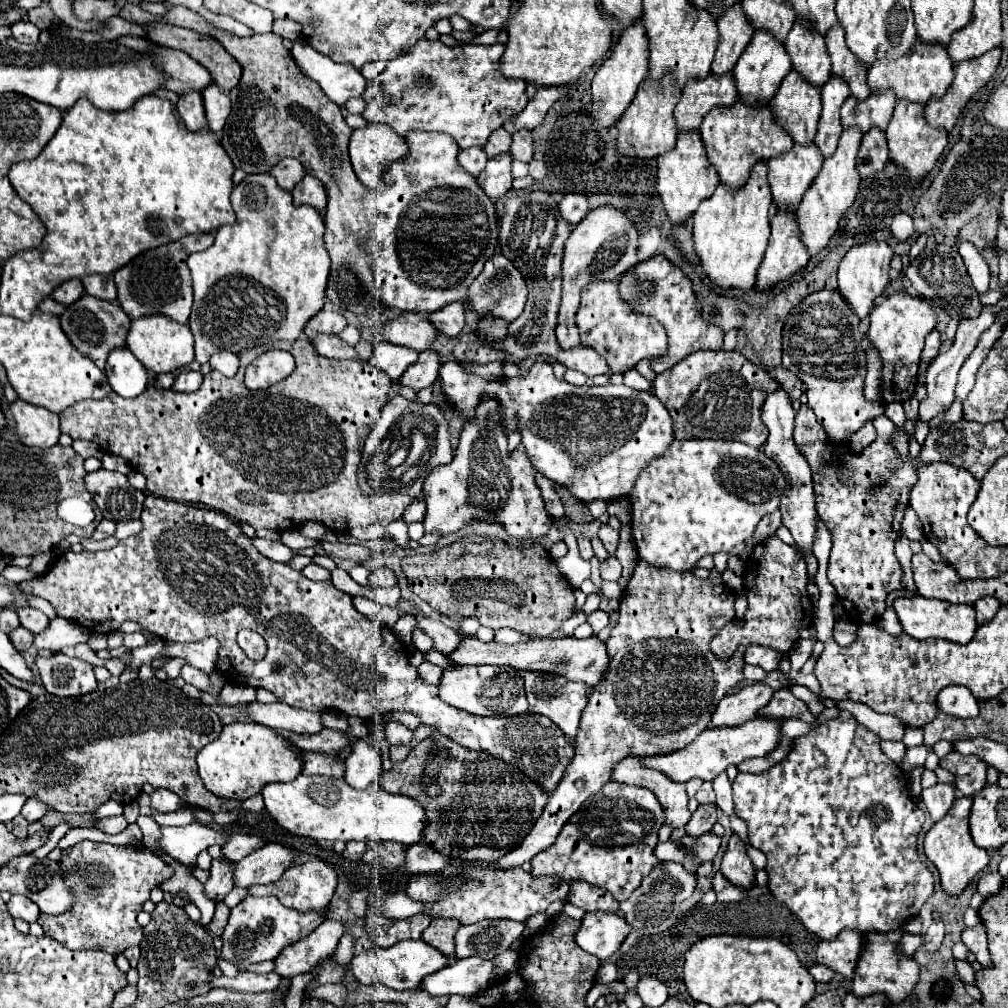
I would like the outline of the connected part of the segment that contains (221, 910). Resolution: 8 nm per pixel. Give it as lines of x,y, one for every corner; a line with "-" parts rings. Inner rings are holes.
218,902
216,904
216,912
214,912
214,918
212,922
208,924
210,932
214,932
216,936
220,936
228,924
228,914
230,914
230,908
224,904
224,902

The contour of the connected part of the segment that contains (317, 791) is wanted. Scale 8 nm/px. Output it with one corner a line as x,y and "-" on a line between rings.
300,774
290,784
266,784
262,788
264,804
268,814
288,832
296,836
308,836
314,840
362,840
362,842
400,842
400,844
416,844
422,842
422,830
426,830
426,812
414,798
406,798
402,794
390,794
384,788
380,788
378,782
368,786
366,790
354,790
350,788
342,778
334,780
328,776
304,776

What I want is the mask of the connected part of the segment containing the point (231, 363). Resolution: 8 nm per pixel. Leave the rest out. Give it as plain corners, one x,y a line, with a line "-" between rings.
218,350
218,354
212,354
208,362
214,370
222,372
224,376
234,376
236,370
238,370
238,356
234,356
232,352

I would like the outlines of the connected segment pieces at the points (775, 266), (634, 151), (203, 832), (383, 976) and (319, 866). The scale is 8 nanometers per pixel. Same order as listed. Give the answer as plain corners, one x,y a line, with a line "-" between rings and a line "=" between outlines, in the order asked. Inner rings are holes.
774,214
772,234
768,240
766,256
758,270
756,286
766,290
780,280
792,280
792,276
808,264
810,256
802,246
802,236
798,230
798,216
794,214
=
662,78
662,86
654,86
654,82
642,82
632,104
622,114
618,122
618,152
636,158
654,158
662,152
668,152
676,144
674,130
674,106
680,100
680,90
670,82
670,78
=
194,822
188,826
162,826
156,844
166,854
180,860
184,866
194,868
198,854
212,844
222,846
224,838
218,832
214,832
210,826
=
410,940
410,942
398,942
390,948
370,948
356,954
350,962
350,968
360,984
384,984
392,990
410,990
422,984
422,978
428,974
434,974
450,964
450,958
446,954
440,954
440,950
434,950
434,946
422,942
422,940
=
310,860
306,864
300,864
300,866
290,866
282,878
278,882
272,882
272,884
266,884
266,886
250,886
248,892
252,896
260,896
260,892
266,892
266,894
272,894
276,896
284,906
290,906
298,912
324,912
330,904
330,898
334,894
334,888
336,888
336,872
332,866
328,866
326,862
322,860

